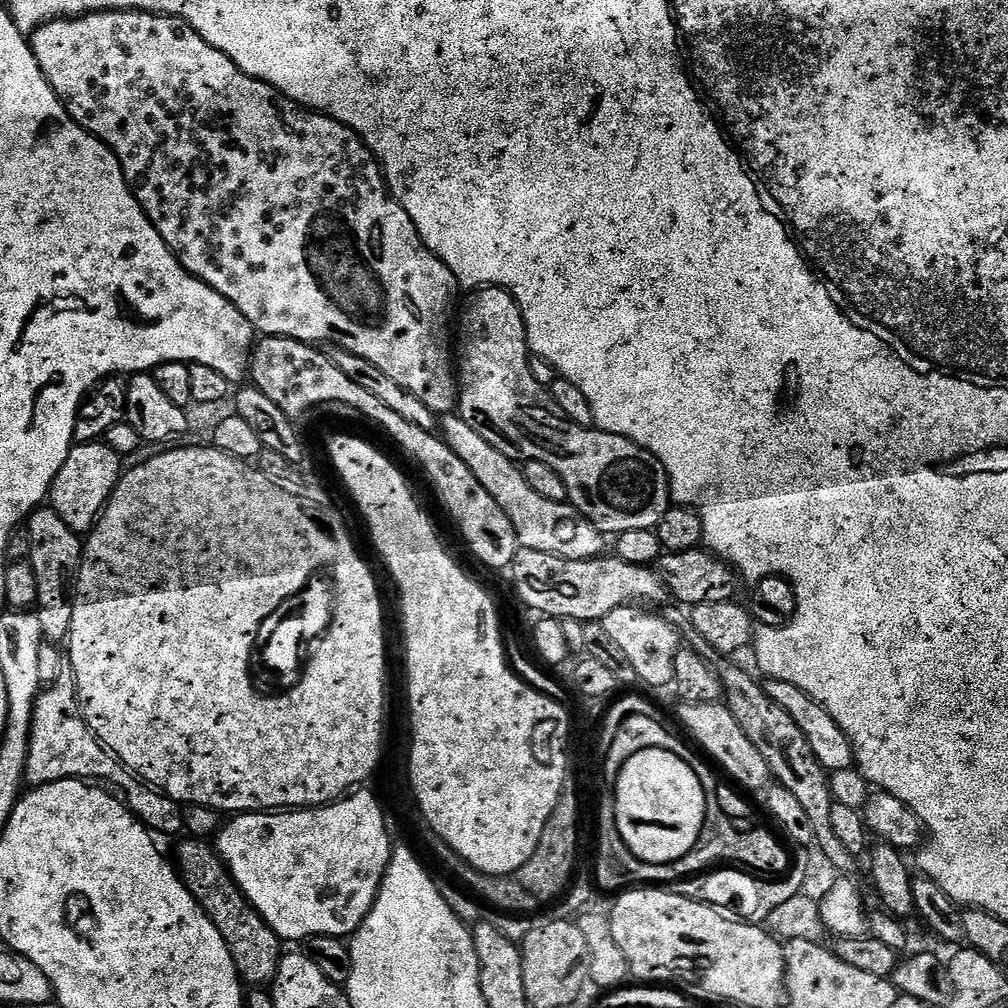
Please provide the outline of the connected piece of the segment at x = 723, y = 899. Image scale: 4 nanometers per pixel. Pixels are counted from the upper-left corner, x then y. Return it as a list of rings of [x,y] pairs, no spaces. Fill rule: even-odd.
[[[804,864],[795,868],[796,865],[783,874],[769,874],[745,870],[740,866],[720,866],[715,870],[685,879],[682,892],[692,900],[727,910],[749,924],[763,925],[770,918],[770,914],[778,910],[778,906],[783,906],[789,898],[801,895],[805,891],[804,883],[808,880],[808,868]]]

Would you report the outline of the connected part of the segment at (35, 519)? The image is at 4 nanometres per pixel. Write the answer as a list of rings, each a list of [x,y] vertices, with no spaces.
[[[41,506],[32,511],[26,521],[26,531],[30,538],[28,560],[38,581],[38,598],[34,609],[38,621],[42,622],[45,641],[57,646],[63,645],[70,634],[70,622],[74,618],[76,601],[76,575],[80,573],[80,559],[84,557],[84,540],[50,506]]]

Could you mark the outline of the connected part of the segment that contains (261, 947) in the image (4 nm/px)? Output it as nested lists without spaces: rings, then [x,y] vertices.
[[[184,838],[176,848],[174,867],[181,882],[200,903],[200,909],[214,922],[218,934],[222,934],[241,981],[248,986],[271,985],[276,979],[276,971],[280,969],[282,941],[240,892],[240,887],[228,873],[228,867],[220,859],[220,853],[211,843]]]

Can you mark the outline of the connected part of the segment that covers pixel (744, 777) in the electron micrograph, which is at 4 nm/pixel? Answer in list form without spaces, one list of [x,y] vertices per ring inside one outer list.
[[[717,702],[715,704],[681,703],[679,707],[680,720],[684,723],[685,730],[693,736],[691,739],[725,773],[728,771],[742,787],[749,788],[752,792],[761,791],[760,793],[763,793],[773,783],[772,771],[770,766],[766,766],[766,758],[762,758],[762,754],[758,754],[758,749],[754,747],[754,742],[750,742],[750,738],[746,738],[746,734],[742,734],[742,726],[738,726],[738,722],[734,722],[734,714],[730,714],[727,706]]]

